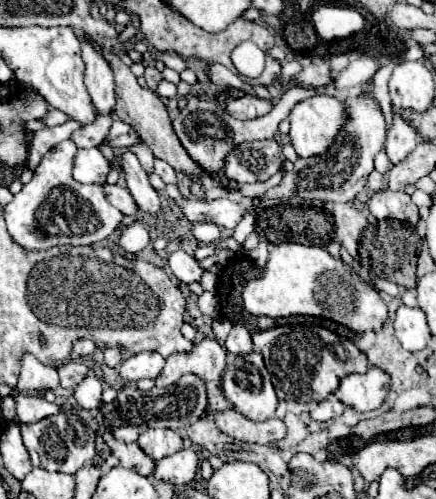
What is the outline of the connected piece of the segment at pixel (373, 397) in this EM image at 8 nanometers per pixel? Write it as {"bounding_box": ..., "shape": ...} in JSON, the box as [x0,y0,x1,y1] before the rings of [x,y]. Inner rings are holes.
{"bounding_box":[335,367,389,411],"shape":[[[371,367],[363,375],[347,375],[335,395],[355,411],[373,411],[385,401],[389,387],[389,375],[379,367]]]}

